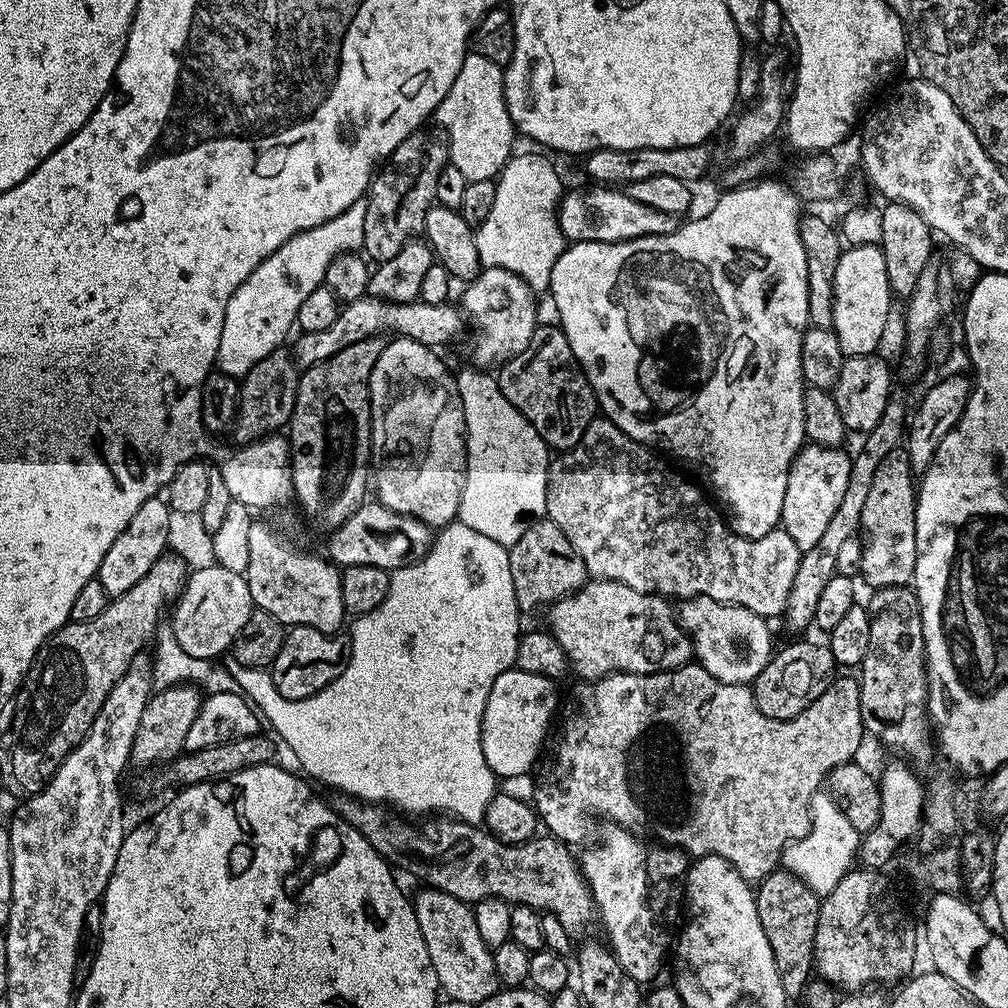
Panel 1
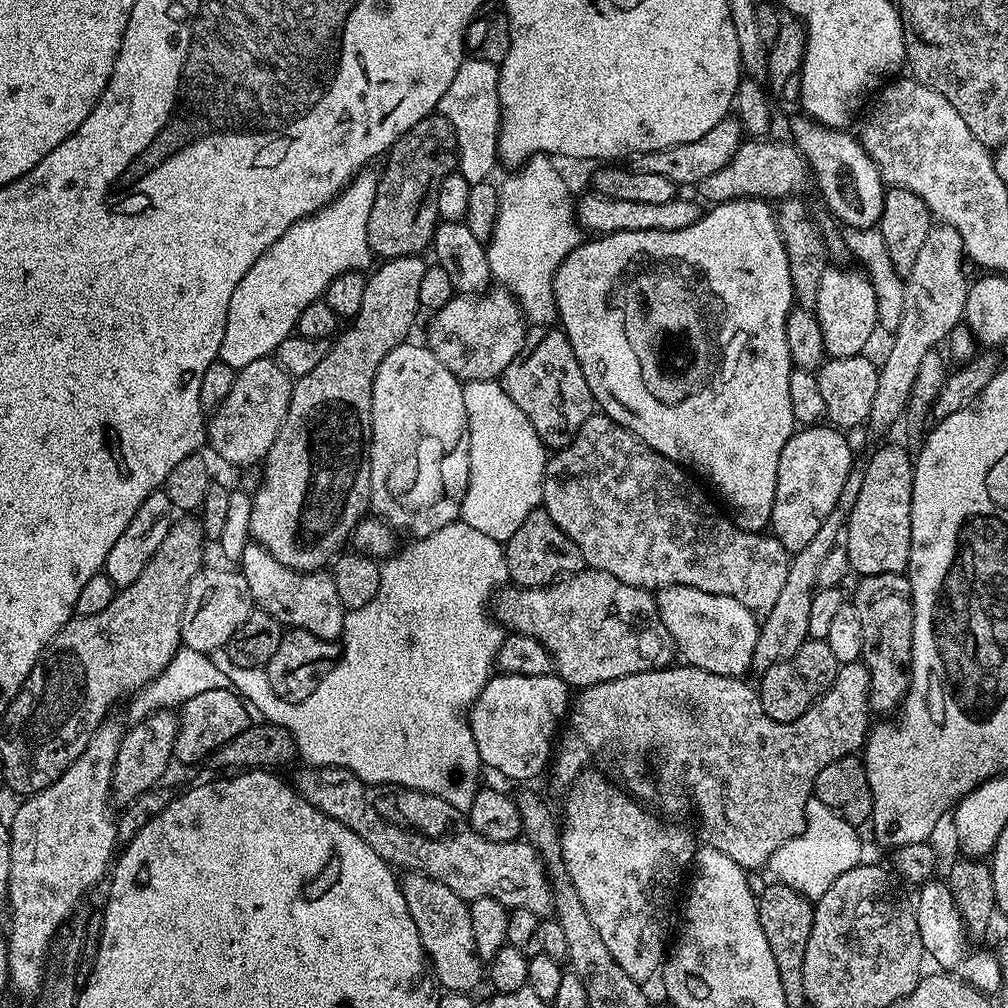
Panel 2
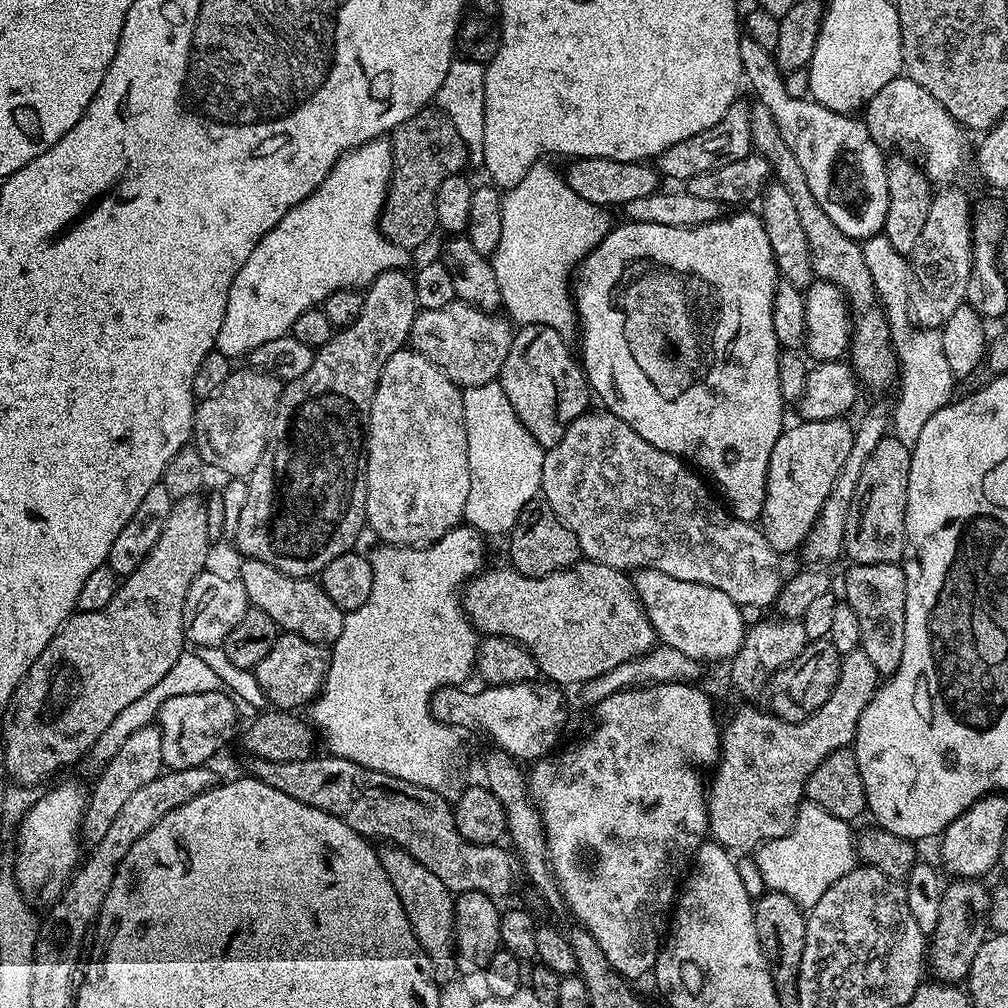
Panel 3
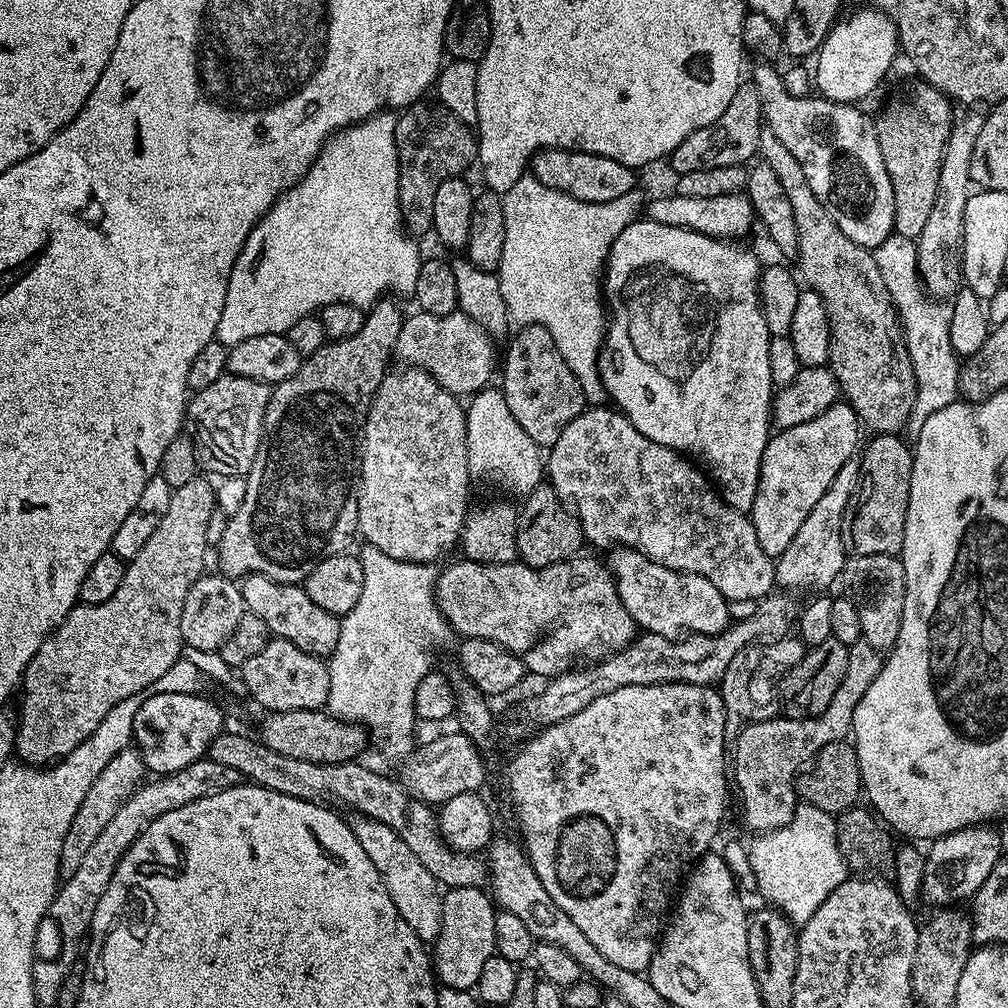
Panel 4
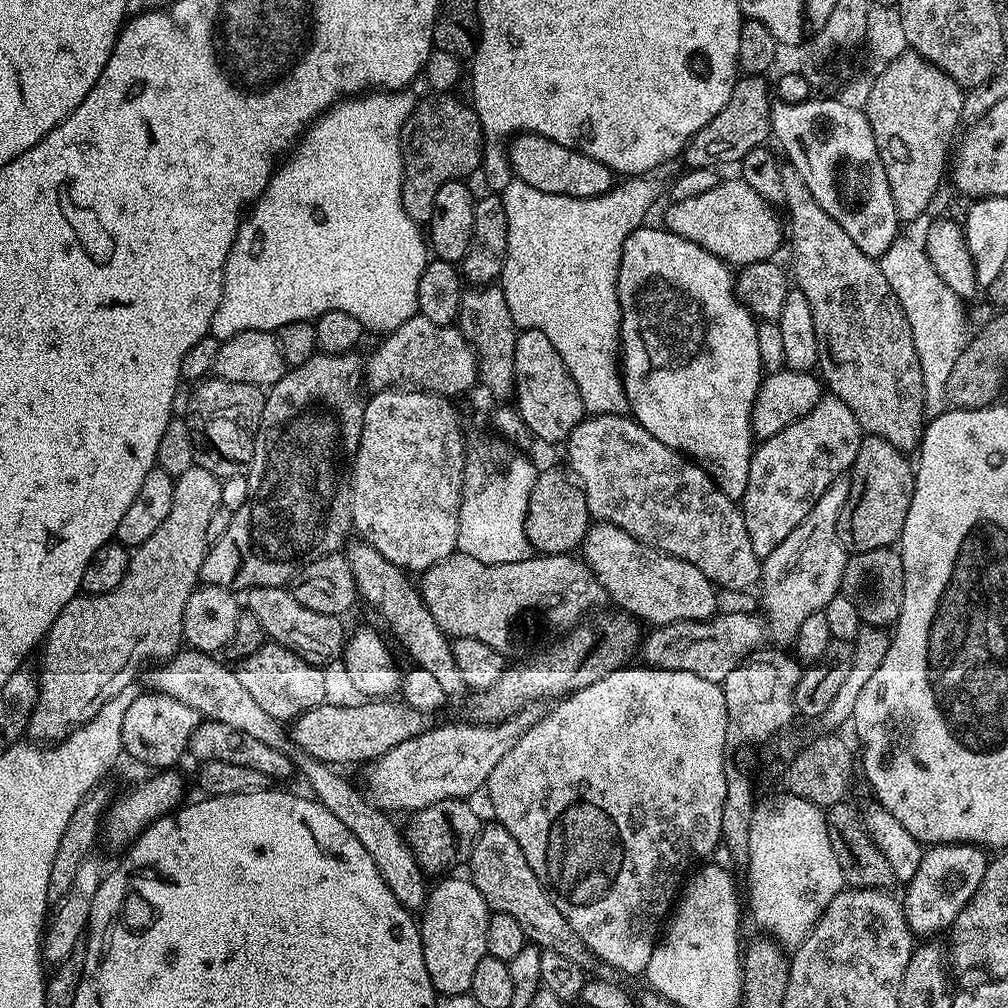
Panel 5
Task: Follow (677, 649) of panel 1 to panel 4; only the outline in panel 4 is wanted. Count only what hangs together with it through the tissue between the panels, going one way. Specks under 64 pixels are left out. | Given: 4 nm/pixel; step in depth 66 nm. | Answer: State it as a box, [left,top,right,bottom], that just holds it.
[436,554,638,678]

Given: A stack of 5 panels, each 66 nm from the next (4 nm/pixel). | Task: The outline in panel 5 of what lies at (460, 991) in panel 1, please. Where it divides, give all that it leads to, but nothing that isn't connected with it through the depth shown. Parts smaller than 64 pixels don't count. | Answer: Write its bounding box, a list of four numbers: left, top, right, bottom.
[294,754,426,910]

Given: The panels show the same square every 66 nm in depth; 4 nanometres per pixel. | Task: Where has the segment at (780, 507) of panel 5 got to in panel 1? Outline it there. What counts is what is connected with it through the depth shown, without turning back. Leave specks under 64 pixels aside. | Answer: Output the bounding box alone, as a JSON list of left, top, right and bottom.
[779,442,852,554]

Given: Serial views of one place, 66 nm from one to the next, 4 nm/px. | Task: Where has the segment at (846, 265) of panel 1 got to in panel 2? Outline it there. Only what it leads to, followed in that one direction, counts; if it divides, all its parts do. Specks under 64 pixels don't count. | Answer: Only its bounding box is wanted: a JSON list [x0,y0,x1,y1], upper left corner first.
[814,267,880,360]

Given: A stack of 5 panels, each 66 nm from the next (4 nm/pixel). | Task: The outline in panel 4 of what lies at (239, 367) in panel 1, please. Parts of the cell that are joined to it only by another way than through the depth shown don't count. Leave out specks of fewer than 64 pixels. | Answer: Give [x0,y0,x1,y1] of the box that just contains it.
[216,111,422,348]

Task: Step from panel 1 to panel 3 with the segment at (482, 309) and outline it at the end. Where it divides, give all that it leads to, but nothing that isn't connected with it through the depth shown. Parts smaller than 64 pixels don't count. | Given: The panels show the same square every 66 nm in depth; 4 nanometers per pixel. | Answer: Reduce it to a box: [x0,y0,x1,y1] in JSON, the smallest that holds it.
[410,302,514,390]

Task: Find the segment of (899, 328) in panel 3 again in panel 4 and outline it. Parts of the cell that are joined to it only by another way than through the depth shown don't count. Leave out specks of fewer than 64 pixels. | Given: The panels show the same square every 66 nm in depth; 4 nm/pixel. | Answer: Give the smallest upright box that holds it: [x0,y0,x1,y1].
[873,234,959,440]

